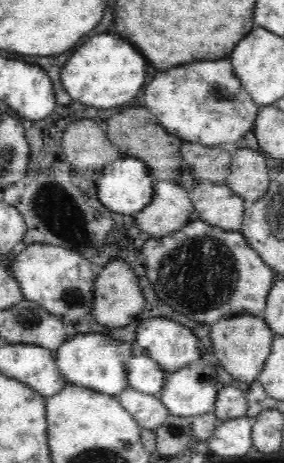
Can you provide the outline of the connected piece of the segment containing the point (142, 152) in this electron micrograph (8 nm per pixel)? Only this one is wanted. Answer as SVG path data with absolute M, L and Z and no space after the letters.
M133 107L133 109L127 109L119 115L113 115L109 121L107 121L107 135L109 139L123 147L127 145L127 153L125 155L131 155L131 157L137 157L141 161L147 163L149 167L149 173L154 179L167 179L167 175L163 175L163 171L177 171L181 163L182 157L179 157L179 147L184 142L181 138L175 137L167 133L167 130L163 129L163 126L157 123L157 119L151 115L149 109L145 107Z

